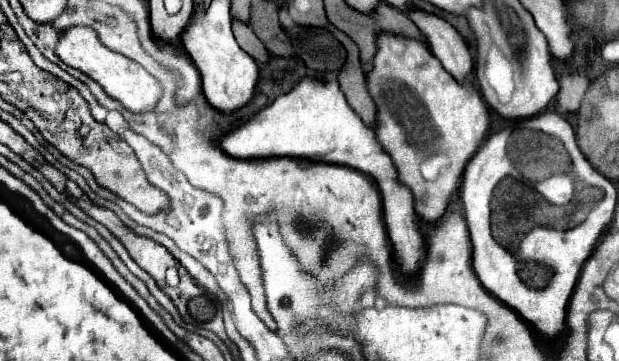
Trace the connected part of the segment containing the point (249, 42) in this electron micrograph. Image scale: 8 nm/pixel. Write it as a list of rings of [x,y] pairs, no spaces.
[[[233,20],[233,34],[235,34],[239,46],[247,54],[251,54],[257,62],[263,62],[263,64],[269,62],[269,50],[265,48],[265,44],[255,36],[255,32],[249,26],[245,26],[239,20]]]

